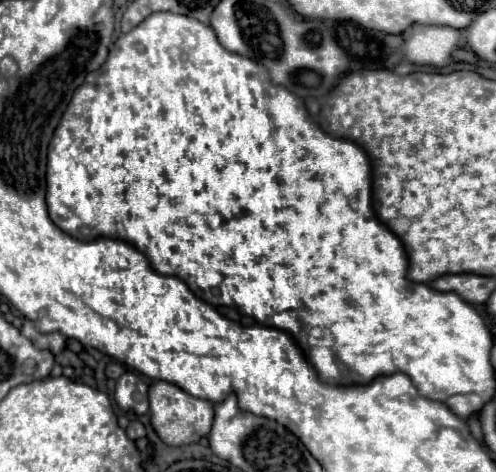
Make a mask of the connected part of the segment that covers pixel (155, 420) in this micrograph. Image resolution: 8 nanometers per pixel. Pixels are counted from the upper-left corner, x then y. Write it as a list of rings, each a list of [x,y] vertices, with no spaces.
[[[158,380],[158,382],[152,382],[148,388],[148,402],[150,402],[150,422],[156,434],[170,446],[198,442],[202,436],[210,432],[210,426],[214,420],[214,404],[210,400],[190,396],[176,384]]]

